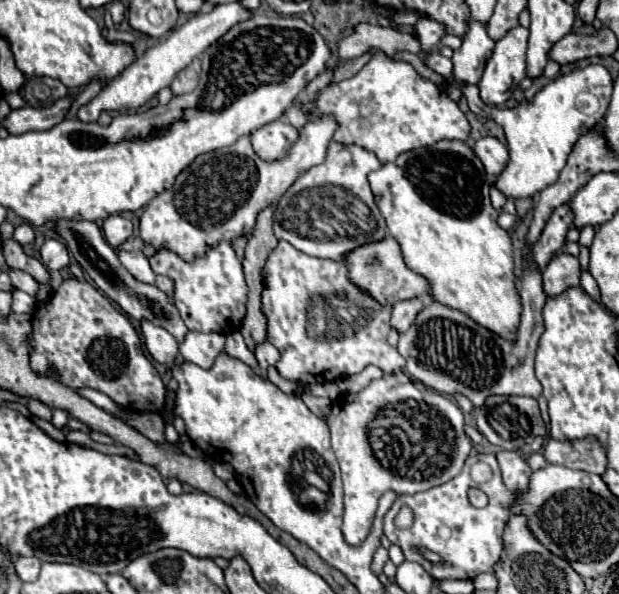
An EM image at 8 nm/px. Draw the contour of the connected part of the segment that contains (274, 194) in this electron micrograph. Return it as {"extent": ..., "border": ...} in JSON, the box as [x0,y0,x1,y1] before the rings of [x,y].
{"extent":[139,116,337,260],"border":[[[329,116],[329,120],[317,118],[307,122],[299,130],[299,140],[293,148],[281,160],[273,162],[265,162],[253,152],[249,136],[243,136],[233,146],[197,156],[193,164],[177,176],[171,190],[161,192],[147,204],[139,220],[143,242],[155,250],[169,248],[185,256],[185,260],[193,260],[221,240],[231,242],[251,234],[257,212],[269,204],[275,206],[301,174],[325,160],[327,144],[333,140],[335,130],[337,120],[333,116]]]}

